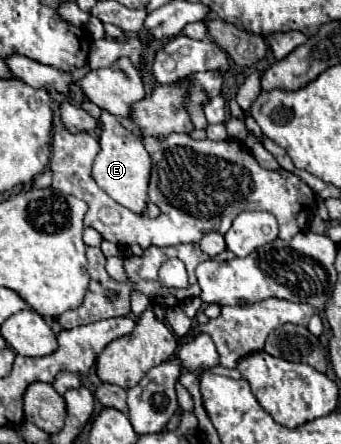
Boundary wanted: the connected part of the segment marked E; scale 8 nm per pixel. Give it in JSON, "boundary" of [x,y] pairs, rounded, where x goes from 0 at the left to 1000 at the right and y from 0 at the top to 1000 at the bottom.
{"boundary":[[[299,255],[299,300],[293,300],[293,345],[282,349],[270,399],[282,412],[352,462],[393,480],[422,480],[434,457],[434,403],[440,403],[440,349],[428,345],[411,309],[370,295],[346,268],[323,255]]]}

